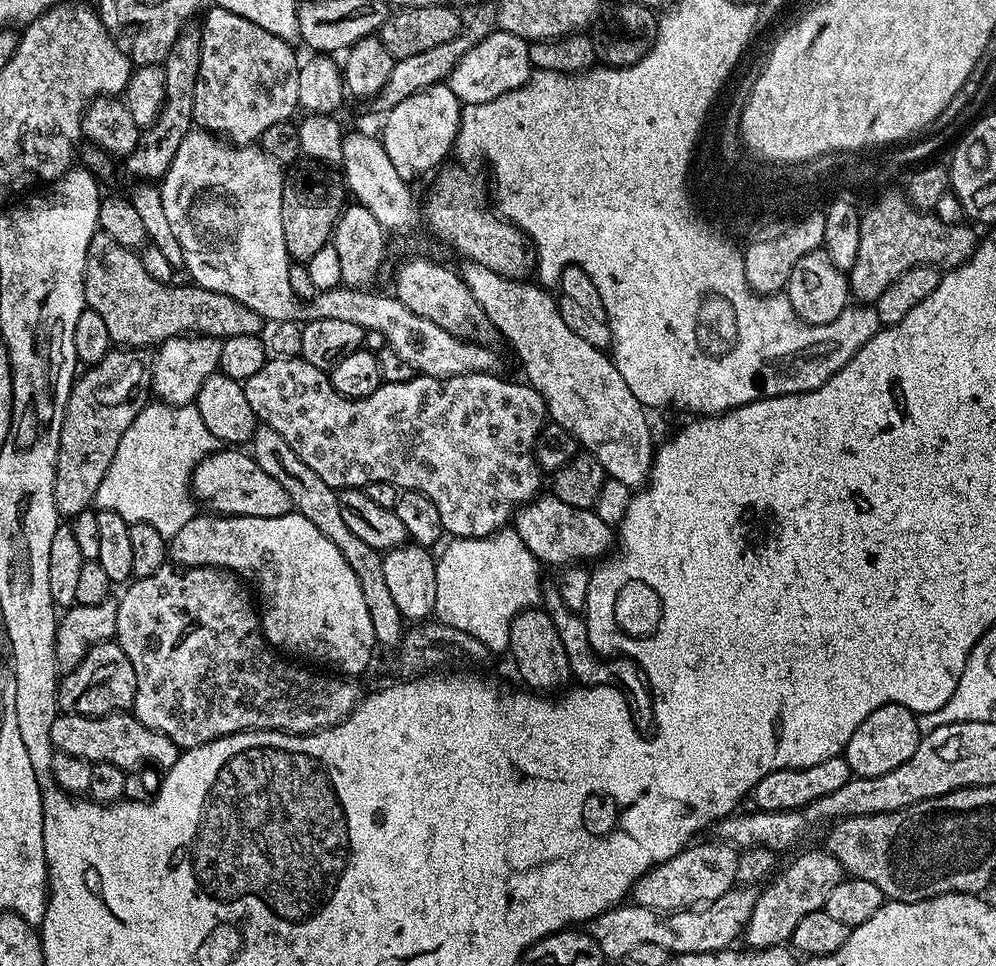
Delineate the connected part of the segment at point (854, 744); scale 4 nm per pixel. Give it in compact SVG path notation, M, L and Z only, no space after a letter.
M883 704L874 710L874 714L865 718L854 734L850 734L850 742L842 755L853 777L874 778L878 774L890 774L890 770L902 766L902 762L906 762L906 758L918 750L921 735L917 713L901 704Z

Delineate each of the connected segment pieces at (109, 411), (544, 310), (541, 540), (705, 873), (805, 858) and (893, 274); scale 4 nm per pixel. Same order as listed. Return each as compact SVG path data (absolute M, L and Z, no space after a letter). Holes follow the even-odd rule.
M111 350L97 364L85 367L77 375L66 402L54 474L54 502L61 517L73 518L79 512L93 507L98 486L102 486L102 478L106 478L110 462L114 462L114 450L118 450L122 434L130 430L130 422L134 422L134 418L138 418L145 404L149 403L152 370L149 361L147 359L144 361L144 356L145 353L140 350Z
M465 263L463 267L462 275L470 294L478 298L478 304L482 306L493 329L497 333L501 332L516 351L524 366L523 379L531 384L534 390L538 390L538 394L548 405L551 423L570 430L577 445L587 455L598 458L598 462L602 462L605 473L611 479L622 482L622 486L633 490L643 488L652 474L654 455L652 428L648 425L649 413L644 405L638 402L638 398L634 398L622 374L618 374L611 355L578 337L566 326L562 314L559 313L557 297L548 293L551 291L547 287L536 282L528 284L532 282L527 279L511 280L502 274L494 274L494 270L486 270L486 266Z
M541 494L517 508L514 513L514 530L518 538L526 542L530 554L534 554L544 566L576 566L588 562L584 560L596 562L614 548L613 525L602 522L593 509L566 506L566 502L551 494Z
M713 838L706 844L693 843L683 848L674 858L654 866L632 886L631 899L655 912L678 912L681 908L703 906L722 898L730 889L737 887L738 858L736 845Z
M827 850L804 852L797 860L792 860L784 869L781 867L763 885L754 902L748 924L742 933L742 940L749 949L769 948L775 944L787 945L794 934L794 926L806 918L806 914L821 911L826 902L826 894L846 879L844 868ZM780 872L780 873L779 873Z
M903 191L884 192L872 205L863 209L860 218L858 258L846 274L848 290L853 301L864 306L875 305L876 299L906 270L923 264L941 270L956 268L974 254L978 235L967 223L947 224L931 211L915 208Z

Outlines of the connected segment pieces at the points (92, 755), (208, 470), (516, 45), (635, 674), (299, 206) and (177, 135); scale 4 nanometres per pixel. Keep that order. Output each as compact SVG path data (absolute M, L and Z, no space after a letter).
M127 711L111 712L109 716L58 714L50 726L50 742L55 751L74 754L74 758L87 760L91 765L110 762L125 770L140 770L145 766L167 770L178 762L182 751L166 734L150 730L150 726Z
M217 450L192 471L192 495L201 505L205 504L207 511L221 516L257 516L258 518L274 518L293 511L290 494L258 466L258 462L244 450Z
M493 30L458 61L447 78L450 90L460 99L461 105L490 102L510 90L518 90L532 75L534 69L528 53L529 41L509 32Z
M548 586L543 589L542 600L554 622L554 627L558 630L558 638L562 638L562 647L566 649L566 662L570 662L572 676L575 679L580 679L577 681L581 685L590 688L615 688L616 691L621 692L626 698L632 721L636 723L636 727L641 730L651 729L654 724L652 694L639 664L635 660L627 658L605 658L601 656L590 642L590 634L583 615L567 608L555 586Z
M308 166L297 172L289 171L284 181L282 194L282 230L286 238L286 250L289 261L305 266L332 239L332 231L346 207L346 185L335 171L324 166Z
M189 26L181 30L167 59L162 65L166 74L166 98L158 118L149 128L143 129L137 148L126 157L128 168L141 181L160 182L170 170L170 162L174 162L174 154L178 154L178 146L182 146L182 138L193 131L195 102L195 86L199 76L201 29Z

